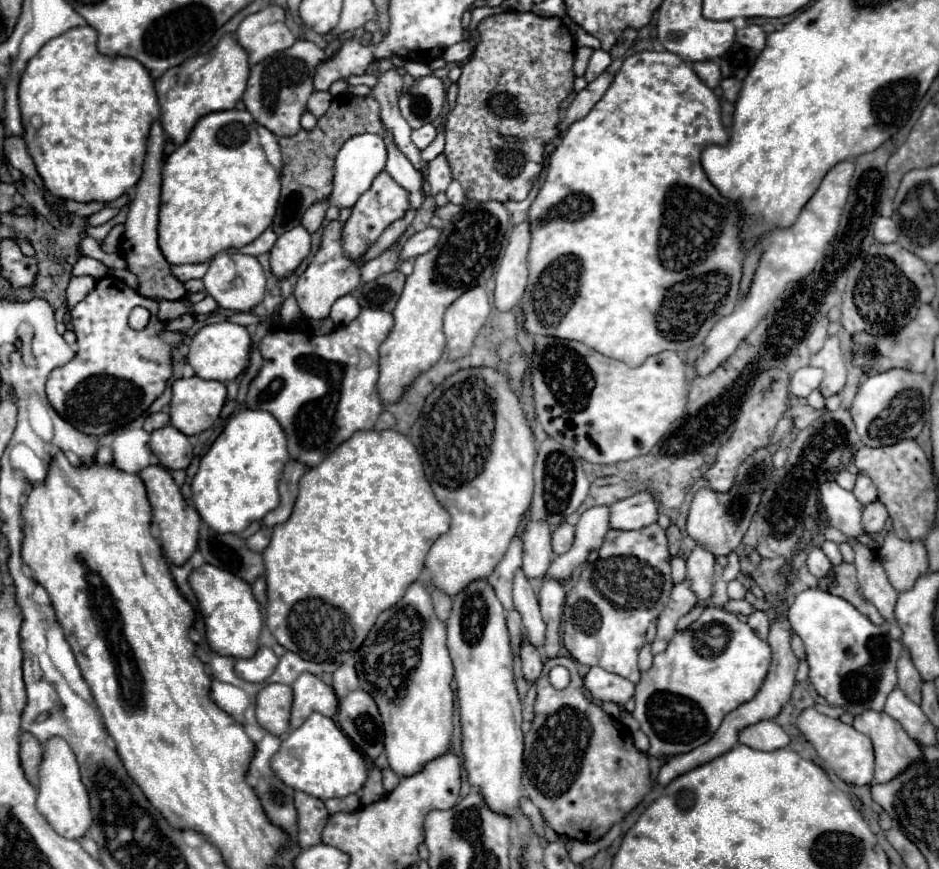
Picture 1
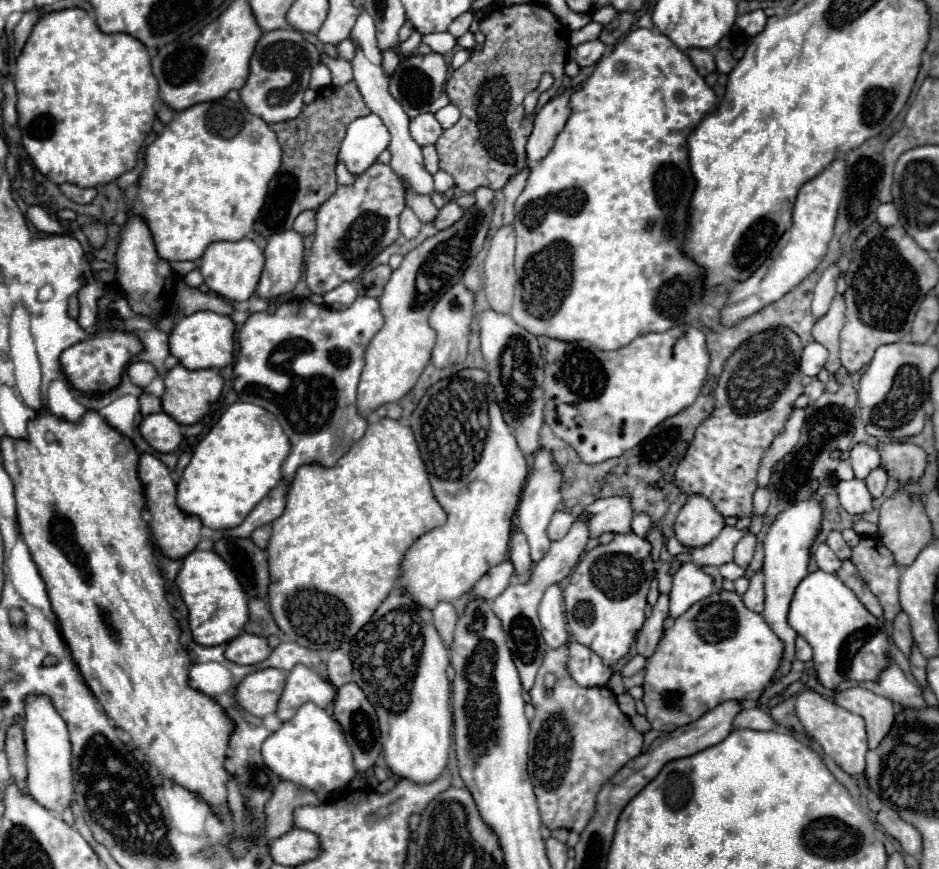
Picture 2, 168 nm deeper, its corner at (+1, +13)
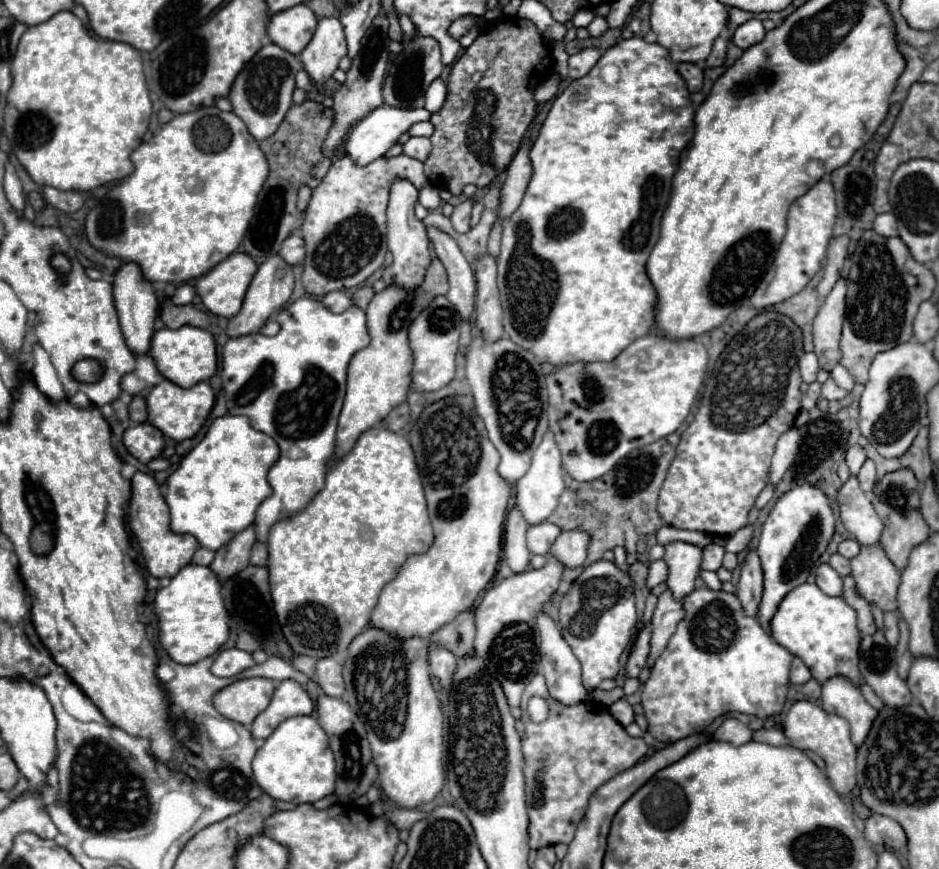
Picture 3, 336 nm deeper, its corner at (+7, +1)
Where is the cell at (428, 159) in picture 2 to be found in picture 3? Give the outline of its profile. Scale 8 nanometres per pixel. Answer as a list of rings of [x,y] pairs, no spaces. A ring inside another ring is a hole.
[[[348,154],[334,160],[324,180],[314,188],[302,224],[306,242],[302,284],[312,296],[324,296],[332,290],[348,290],[360,286],[372,272],[384,264],[386,248],[386,206],[388,190],[394,180],[408,180],[416,188],[430,182],[424,176],[420,160],[406,154],[394,158],[378,158],[366,166],[358,166]]]

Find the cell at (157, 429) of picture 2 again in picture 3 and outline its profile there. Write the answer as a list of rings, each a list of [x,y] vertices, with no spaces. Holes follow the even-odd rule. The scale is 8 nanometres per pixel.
[[[144,422],[138,426],[132,426],[124,432],[124,446],[126,450],[138,458],[140,462],[148,464],[152,458],[156,458],[162,448],[164,448],[164,436],[158,428],[154,428],[152,424]]]

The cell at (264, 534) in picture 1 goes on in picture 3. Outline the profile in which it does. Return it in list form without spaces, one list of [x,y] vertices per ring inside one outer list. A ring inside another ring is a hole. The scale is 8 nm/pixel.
[[[256,542],[252,548],[252,560],[254,566],[266,566],[268,564],[268,548],[262,542]]]

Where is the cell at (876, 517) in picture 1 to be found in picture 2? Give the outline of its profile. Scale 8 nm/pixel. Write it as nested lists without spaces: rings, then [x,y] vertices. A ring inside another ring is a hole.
[[[876,468],[876,470],[870,472],[870,476],[866,478],[866,486],[868,486],[872,498],[880,498],[884,494],[886,482],[888,482],[888,476],[886,476],[886,472],[882,468]]]

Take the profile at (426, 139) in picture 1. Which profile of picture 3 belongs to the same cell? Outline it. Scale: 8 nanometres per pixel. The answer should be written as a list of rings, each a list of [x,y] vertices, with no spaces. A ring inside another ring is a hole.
[[[410,138],[406,144],[404,144],[404,154],[410,156],[410,158],[416,158],[420,162],[424,162],[428,158],[432,150],[432,144],[428,138]]]

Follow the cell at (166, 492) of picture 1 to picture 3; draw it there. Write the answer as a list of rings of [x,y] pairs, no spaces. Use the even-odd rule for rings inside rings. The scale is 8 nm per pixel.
[[[136,472],[132,478],[132,496],[130,496],[130,504],[128,504],[128,526],[142,548],[142,556],[144,556],[150,576],[154,576],[158,580],[176,576],[180,572],[180,568],[190,564],[190,560],[198,548],[198,540],[194,536],[176,534],[170,530],[168,504],[164,502],[164,496],[160,494],[156,480],[144,472]]]

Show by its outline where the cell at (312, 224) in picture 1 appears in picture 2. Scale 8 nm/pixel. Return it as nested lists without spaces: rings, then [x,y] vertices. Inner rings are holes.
[[[304,210],[296,220],[294,220],[294,230],[300,232],[302,236],[308,236],[314,232],[316,226],[316,212],[314,210]]]

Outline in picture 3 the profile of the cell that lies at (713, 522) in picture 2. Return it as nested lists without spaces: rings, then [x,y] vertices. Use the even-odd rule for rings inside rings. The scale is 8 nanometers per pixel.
[[[672,542],[666,546],[664,562],[668,564],[666,588],[676,600],[682,600],[694,590],[694,582],[700,572],[702,548],[686,542]]]

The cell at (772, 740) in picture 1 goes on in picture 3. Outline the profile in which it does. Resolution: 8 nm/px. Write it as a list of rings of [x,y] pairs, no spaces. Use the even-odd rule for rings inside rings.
[[[728,718],[714,732],[714,740],[722,740],[722,742],[730,742],[734,746],[740,746],[740,744],[746,744],[752,740],[752,730],[746,724],[738,722],[736,718]]]

